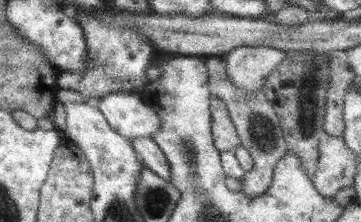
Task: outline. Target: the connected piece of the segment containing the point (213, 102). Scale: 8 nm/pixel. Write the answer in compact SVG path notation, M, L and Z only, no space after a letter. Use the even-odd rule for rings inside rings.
M211 97L209 106L212 117L211 132L215 147L220 152L233 151L240 145L240 140L226 103L218 97Z

